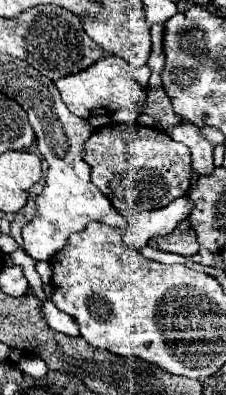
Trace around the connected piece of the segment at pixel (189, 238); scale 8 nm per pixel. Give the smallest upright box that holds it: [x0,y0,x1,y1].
[149,224,199,256]

